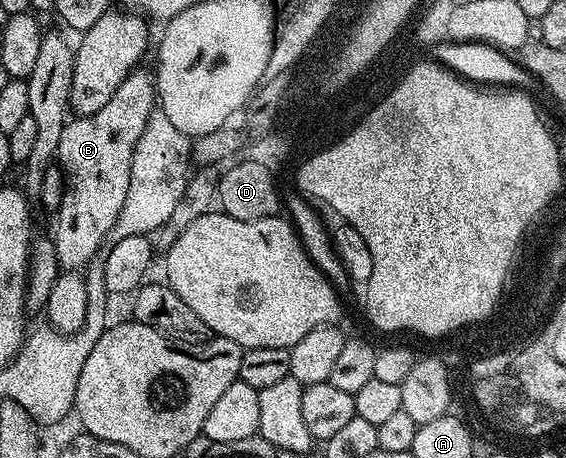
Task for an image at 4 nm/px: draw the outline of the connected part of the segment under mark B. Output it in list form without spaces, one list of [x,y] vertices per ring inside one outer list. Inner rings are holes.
[[[137,68],[126,80],[122,80],[118,92],[110,96],[106,108],[101,108],[90,116],[73,117],[64,126],[56,158],[60,169],[64,171],[66,189],[62,204],[54,212],[54,253],[59,269],[64,272],[58,274],[46,305],[47,325],[57,335],[76,334],[85,329],[88,297],[84,274],[80,272],[87,271],[88,267],[93,265],[95,258],[92,257],[101,253],[118,220],[118,212],[122,212],[122,204],[126,204],[134,148],[157,102],[158,91],[153,75],[149,71],[147,74],[144,68]],[[66,270],[80,271],[78,274],[66,274]]]

